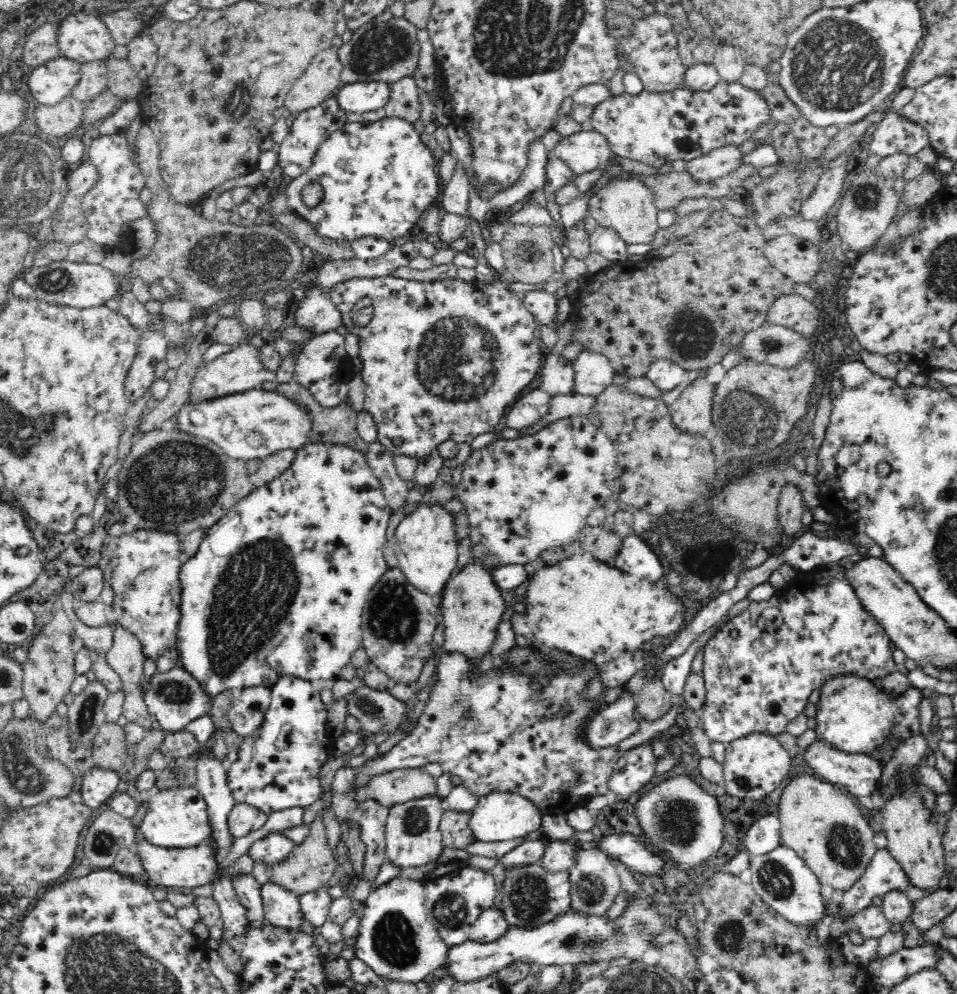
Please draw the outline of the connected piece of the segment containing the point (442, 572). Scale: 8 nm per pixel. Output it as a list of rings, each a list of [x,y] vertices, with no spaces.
[[[420,506],[400,522],[392,545],[396,547],[397,566],[400,566],[408,582],[422,593],[440,596],[454,572],[459,542],[454,531],[453,514],[448,514],[443,506]]]

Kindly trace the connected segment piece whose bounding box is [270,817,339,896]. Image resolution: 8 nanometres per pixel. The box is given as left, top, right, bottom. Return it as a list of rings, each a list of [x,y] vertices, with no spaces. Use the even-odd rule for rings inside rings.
[[[316,817],[309,825],[310,834],[296,844],[294,850],[290,852],[290,855],[283,862],[275,863],[271,866],[272,876],[270,881],[282,886],[282,888],[286,888],[290,892],[294,892],[298,896],[327,888],[327,882],[339,867],[336,850],[330,848],[326,831],[320,824],[319,817]]]

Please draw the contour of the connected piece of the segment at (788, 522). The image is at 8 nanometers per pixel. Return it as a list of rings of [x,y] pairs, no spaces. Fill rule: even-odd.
[[[786,485],[782,488],[777,507],[779,508],[777,518],[782,527],[782,535],[792,539],[804,529],[801,518],[804,511],[809,510],[798,487]]]

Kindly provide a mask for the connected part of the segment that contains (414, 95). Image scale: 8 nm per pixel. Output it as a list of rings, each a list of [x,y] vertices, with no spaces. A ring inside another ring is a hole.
[[[406,77],[391,83],[390,100],[384,107],[386,116],[403,118],[410,123],[420,118],[420,101],[418,89],[413,77]]]

